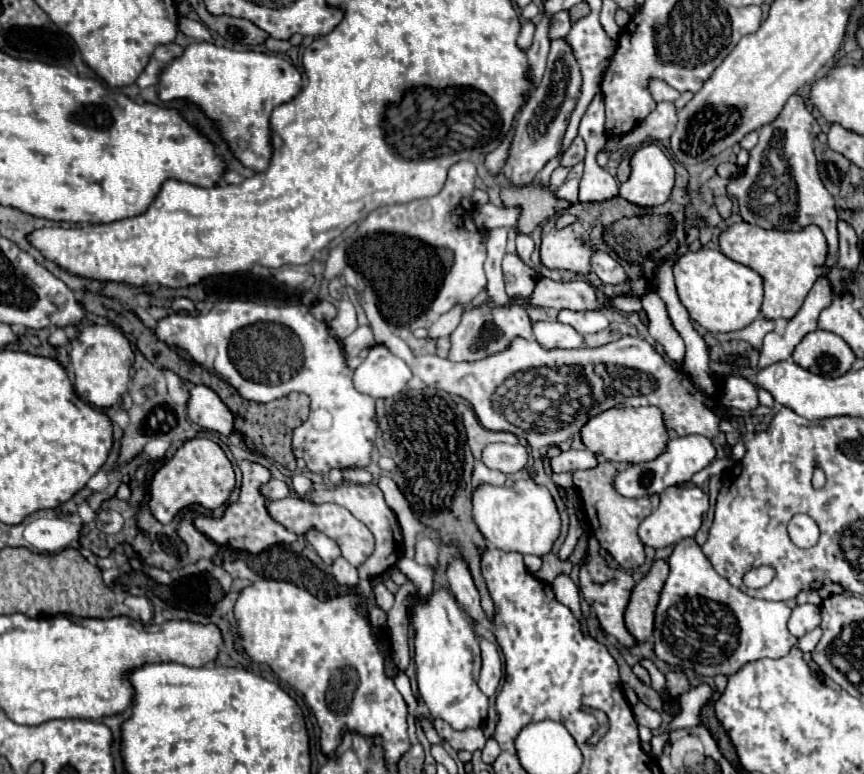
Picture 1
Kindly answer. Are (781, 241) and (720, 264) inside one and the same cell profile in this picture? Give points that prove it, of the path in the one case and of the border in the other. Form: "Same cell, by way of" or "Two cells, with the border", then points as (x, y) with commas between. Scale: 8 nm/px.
Two cells, with the border (716, 247), (727, 258), (731, 258), (731, 260), (747, 266), (747, 268), (751, 268), (751, 270), (754, 270), (761, 276), (764, 292), (761, 308)

